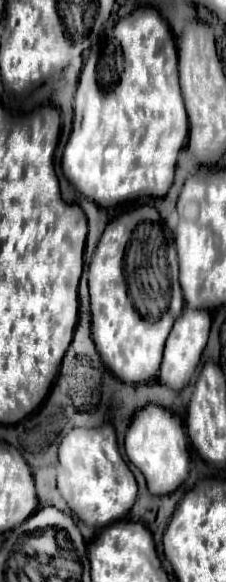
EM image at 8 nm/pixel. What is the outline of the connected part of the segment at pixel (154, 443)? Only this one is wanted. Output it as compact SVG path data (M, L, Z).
M147 406L139 410L125 436L127 458L141 470L147 480L147 488L155 496L167 496L175 492L189 478L189 450L183 424L161 406Z

